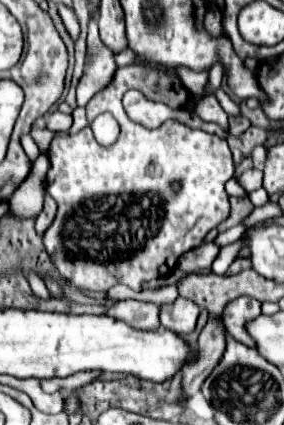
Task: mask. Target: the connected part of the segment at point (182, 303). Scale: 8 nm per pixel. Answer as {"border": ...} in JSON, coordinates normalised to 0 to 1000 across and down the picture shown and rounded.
{"border":[[[637,696],[609,715],[567,720],[567,767],[623,786],[680,781],[694,744],[701,744],[701,720]]]}

